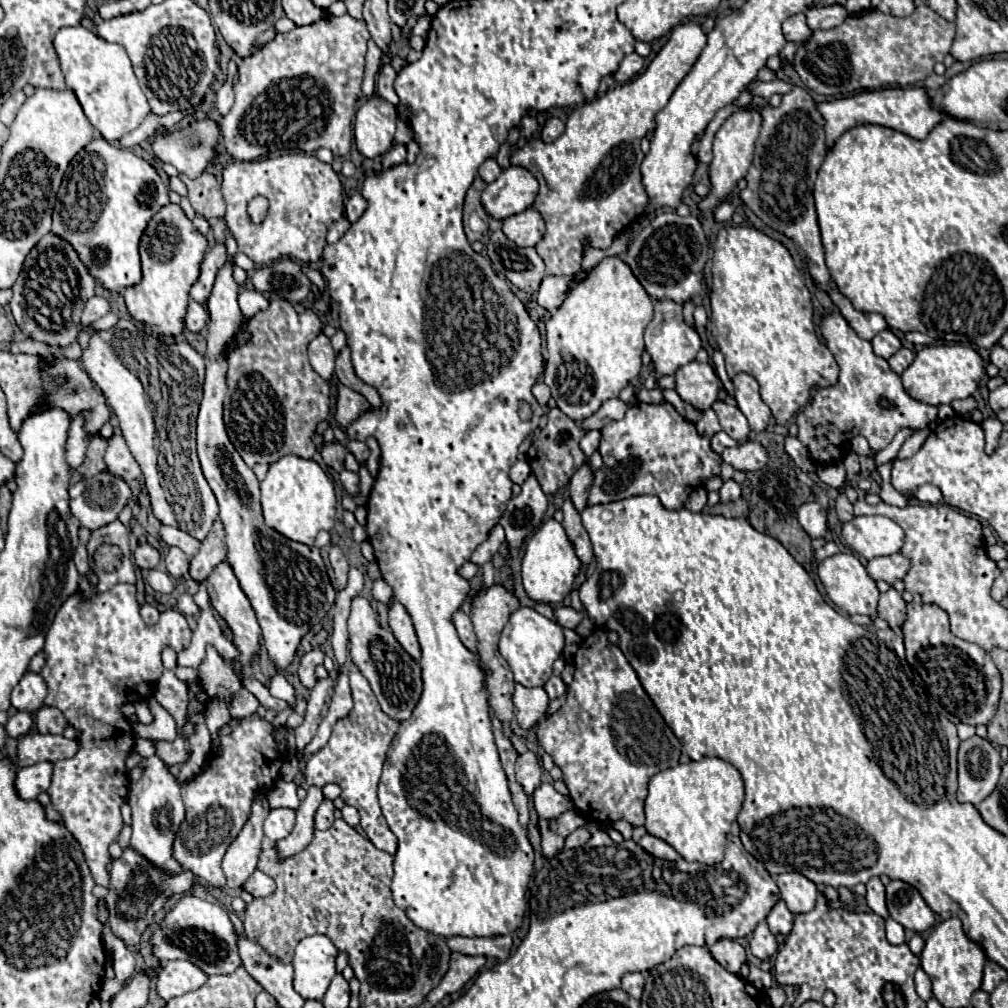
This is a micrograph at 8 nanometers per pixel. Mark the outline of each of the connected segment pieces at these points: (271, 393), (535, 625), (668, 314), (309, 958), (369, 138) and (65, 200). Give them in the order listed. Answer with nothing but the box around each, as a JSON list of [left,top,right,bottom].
[[225,300,329,468],[499,606,565,688],[645,300,701,378],[293,936,337,1000],[353,96,397,158],[51,138,169,294]]

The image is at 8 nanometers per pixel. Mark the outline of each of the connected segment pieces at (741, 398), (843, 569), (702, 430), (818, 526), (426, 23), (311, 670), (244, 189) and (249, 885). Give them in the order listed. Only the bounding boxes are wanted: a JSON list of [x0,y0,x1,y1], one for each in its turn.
[[733,374,771,432],[819,552,879,616],[695,408,721,438],[797,502,827,538],[411,15,432,38],[299,648,323,688],[221,154,345,264],[243,870,275,896]]

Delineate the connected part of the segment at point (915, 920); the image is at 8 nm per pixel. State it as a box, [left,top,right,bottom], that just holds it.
[887,880,935,934]

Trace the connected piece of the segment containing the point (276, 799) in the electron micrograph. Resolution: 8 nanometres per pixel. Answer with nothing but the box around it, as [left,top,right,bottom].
[267,780,299,810]

